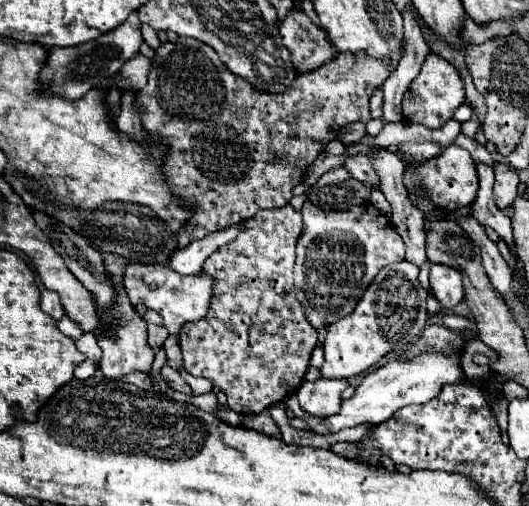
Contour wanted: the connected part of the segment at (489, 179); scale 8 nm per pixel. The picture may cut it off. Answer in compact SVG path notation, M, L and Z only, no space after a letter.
M479 162L477 174L479 174L481 186L479 186L479 194L475 202L471 204L471 216L483 226L491 226L513 248L511 220L493 202L493 168Z

